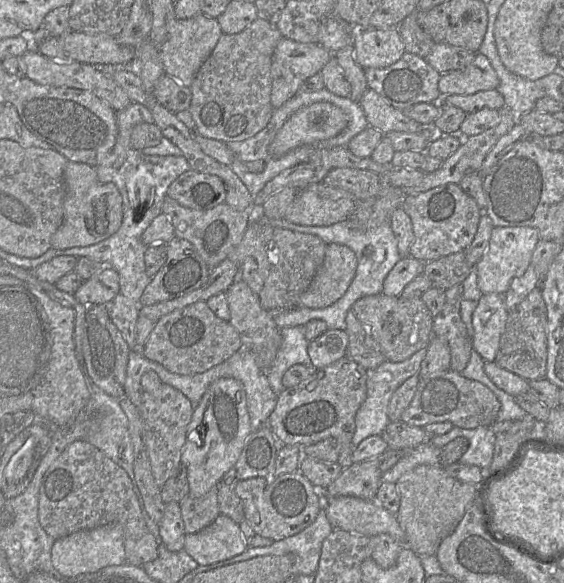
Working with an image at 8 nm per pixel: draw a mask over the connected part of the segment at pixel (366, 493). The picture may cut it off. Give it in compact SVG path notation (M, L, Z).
M387 449L371 459L353 463L324 490L328 497L353 496L364 500L376 500L383 475L411 449Z

